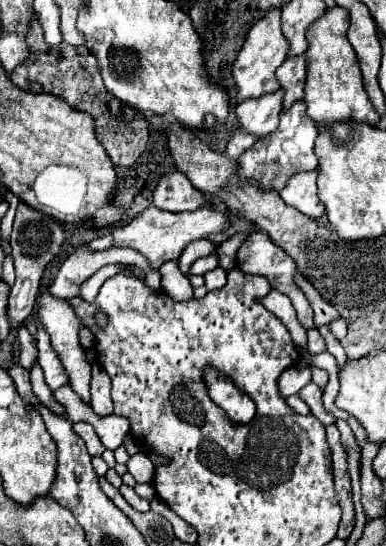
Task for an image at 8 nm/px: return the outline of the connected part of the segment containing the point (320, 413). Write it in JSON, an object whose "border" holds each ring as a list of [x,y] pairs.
{"border":[[[308,383],[306,387],[300,389],[300,397],[308,403],[308,407],[312,409],[312,415],[316,419],[320,419],[322,425],[332,425],[336,419],[324,411],[322,407],[322,389],[318,389],[314,383]]]}

